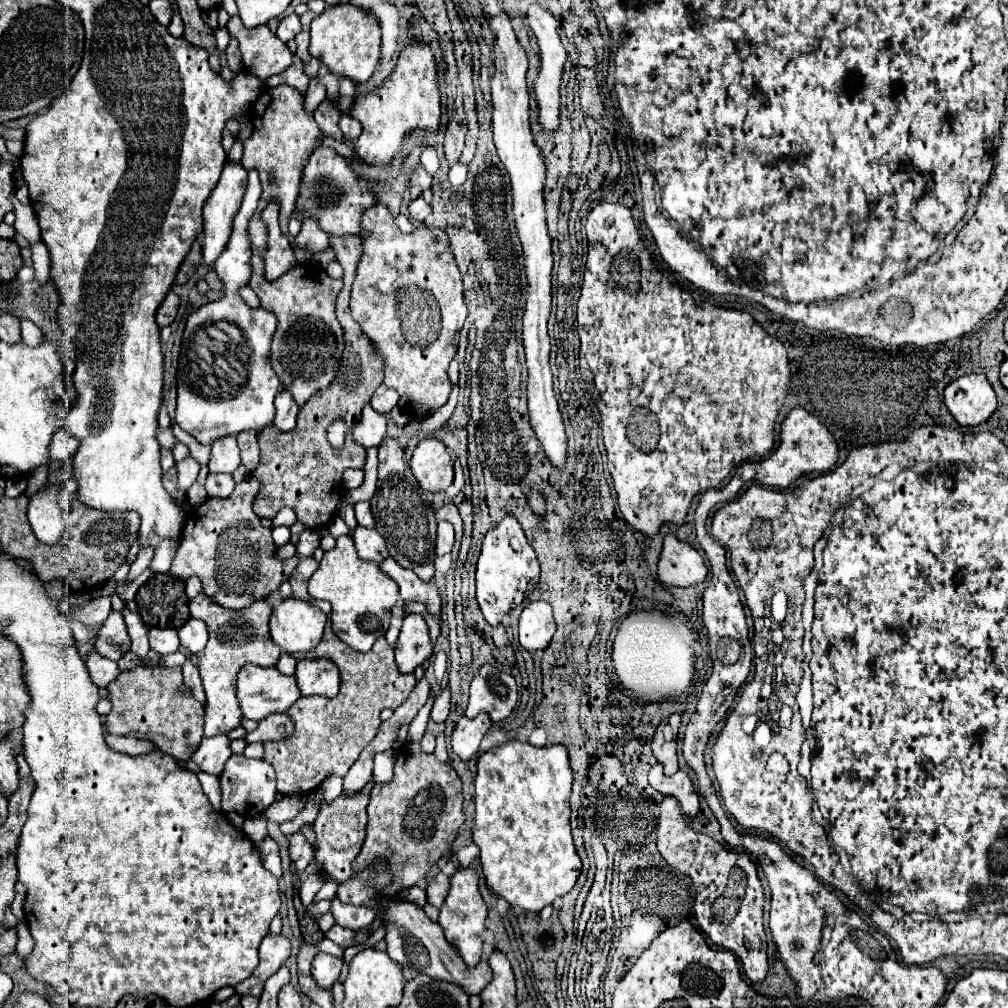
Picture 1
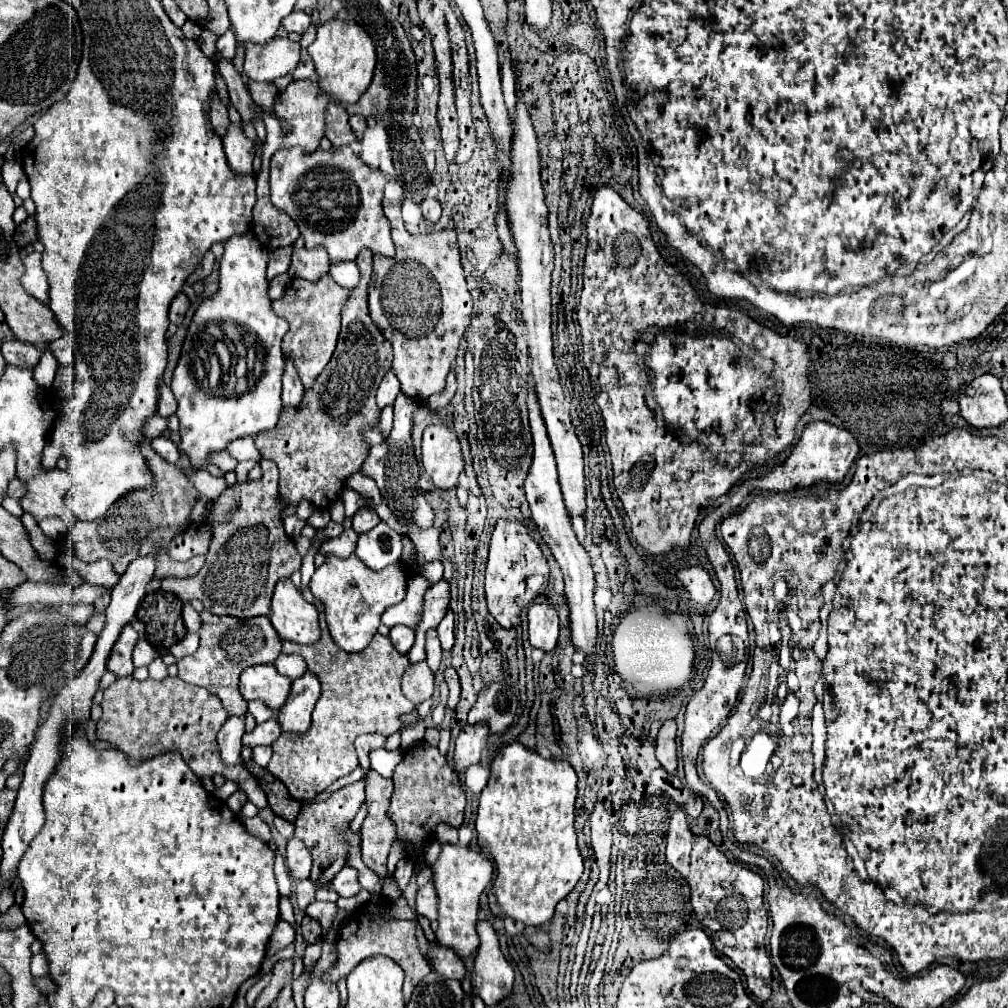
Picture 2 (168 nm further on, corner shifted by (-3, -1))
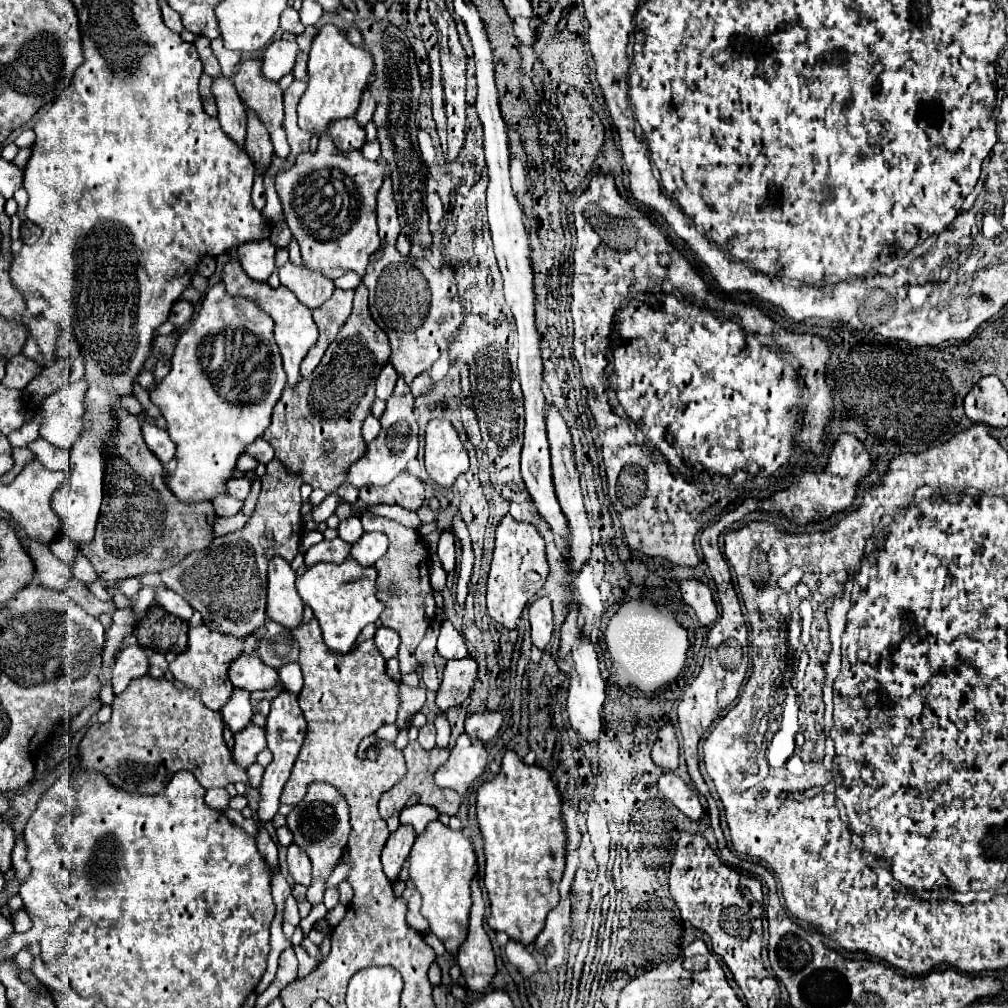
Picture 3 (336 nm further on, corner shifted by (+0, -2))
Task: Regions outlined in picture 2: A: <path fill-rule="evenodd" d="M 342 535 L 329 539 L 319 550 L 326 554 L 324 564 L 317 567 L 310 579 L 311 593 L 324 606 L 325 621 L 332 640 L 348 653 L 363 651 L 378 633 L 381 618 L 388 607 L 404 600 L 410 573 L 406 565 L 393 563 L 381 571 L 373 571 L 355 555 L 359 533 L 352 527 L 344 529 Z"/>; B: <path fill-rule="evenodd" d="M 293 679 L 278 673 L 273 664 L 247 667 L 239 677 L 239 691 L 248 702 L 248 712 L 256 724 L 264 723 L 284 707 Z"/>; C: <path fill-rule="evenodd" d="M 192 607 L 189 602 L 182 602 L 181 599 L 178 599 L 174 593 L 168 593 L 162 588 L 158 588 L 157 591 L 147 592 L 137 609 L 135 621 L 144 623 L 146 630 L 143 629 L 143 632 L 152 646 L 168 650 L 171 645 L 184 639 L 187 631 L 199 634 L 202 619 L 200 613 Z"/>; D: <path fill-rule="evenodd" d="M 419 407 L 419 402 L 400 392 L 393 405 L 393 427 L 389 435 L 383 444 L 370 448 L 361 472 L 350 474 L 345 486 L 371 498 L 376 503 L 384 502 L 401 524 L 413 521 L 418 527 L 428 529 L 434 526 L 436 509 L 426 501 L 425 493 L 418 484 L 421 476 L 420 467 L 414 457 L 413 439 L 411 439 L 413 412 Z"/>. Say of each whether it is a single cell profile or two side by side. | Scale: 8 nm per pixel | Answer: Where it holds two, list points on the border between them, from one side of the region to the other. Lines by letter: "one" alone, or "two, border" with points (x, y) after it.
A: two, border (354, 554), (346, 557), (333, 553), (326, 555)
B: two, border (248, 702), (260, 700), (274, 714)
C: two, border (183, 602), (181, 618), (187, 630)
D: two, border (361, 472), (368, 475), (374, 481), (379, 490), (381, 501)

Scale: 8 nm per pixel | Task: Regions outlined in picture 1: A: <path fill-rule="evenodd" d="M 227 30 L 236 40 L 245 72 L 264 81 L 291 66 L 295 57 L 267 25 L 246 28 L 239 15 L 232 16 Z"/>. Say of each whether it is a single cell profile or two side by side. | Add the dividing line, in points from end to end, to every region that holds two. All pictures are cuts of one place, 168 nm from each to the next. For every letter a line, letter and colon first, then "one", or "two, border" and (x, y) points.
A: one

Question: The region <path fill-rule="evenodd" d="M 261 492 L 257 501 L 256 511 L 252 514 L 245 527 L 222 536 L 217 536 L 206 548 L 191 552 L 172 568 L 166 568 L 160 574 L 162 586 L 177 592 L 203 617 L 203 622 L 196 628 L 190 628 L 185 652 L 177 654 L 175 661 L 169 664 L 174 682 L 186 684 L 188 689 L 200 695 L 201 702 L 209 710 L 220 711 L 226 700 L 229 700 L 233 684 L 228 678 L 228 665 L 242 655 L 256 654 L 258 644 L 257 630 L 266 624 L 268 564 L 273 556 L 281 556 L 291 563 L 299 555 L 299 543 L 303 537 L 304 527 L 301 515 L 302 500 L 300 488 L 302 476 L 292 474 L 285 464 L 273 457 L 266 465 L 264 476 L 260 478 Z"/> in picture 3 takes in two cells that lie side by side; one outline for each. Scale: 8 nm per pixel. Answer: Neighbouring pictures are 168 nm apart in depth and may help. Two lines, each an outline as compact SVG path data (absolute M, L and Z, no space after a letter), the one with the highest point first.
M273 457L266 465L264 476L260 478L261 492L257 501L256 511L252 514L245 527L222 536L217 536L206 548L191 552L181 562L172 568L166 568L160 574L162 586L177 592L203 617L204 627L219 632L222 635L245 639L256 633L266 624L268 564L273 556L281 556L291 563L299 555L299 543L303 537L304 527L301 515L302 500L300 488L303 485L302 476L292 474L285 464Z
M202 623L196 628L190 628L185 652L177 654L175 661L169 664L169 671L173 673L174 682L182 682L188 689L197 692L201 702L209 710L220 711L233 690L233 684L228 678L228 665L238 656L256 654L258 637L254 633L245 639L234 639L232 636L209 630Z

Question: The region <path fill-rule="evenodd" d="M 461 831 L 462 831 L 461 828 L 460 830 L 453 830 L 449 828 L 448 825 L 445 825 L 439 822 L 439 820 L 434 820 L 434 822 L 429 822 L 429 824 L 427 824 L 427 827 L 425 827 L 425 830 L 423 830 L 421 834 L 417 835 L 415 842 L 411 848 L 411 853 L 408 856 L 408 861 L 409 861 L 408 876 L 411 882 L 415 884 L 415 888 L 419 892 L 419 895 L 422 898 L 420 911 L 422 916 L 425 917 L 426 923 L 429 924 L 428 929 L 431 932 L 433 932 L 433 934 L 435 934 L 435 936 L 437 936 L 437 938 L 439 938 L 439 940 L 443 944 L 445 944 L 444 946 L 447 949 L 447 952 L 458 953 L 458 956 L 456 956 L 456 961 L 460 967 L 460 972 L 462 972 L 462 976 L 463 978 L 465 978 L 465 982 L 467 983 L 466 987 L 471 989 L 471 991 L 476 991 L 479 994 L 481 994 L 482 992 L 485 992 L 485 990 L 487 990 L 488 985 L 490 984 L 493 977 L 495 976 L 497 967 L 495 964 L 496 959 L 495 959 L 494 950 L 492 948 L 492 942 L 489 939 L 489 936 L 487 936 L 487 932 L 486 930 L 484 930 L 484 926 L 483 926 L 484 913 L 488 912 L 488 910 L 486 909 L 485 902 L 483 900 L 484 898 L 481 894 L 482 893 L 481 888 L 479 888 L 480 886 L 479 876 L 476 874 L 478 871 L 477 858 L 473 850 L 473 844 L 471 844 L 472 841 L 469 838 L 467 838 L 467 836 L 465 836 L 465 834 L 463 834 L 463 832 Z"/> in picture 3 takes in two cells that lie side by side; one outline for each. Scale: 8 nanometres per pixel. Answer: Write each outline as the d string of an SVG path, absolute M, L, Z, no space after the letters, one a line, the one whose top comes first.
M439 820L429 822L425 830L417 835L408 856L408 876L422 898L421 914L425 917L426 923L429 924L428 929L445 944L444 946L449 953L458 953L458 948L465 940L472 906L470 884L478 871L472 841L461 831L461 828L460 830L453 830Z
M475 875L470 884L472 906L468 931L465 940L458 948L456 961L467 983L466 987L481 994L487 990L497 967L492 942L483 926L484 913L488 910L479 886L479 876Z

